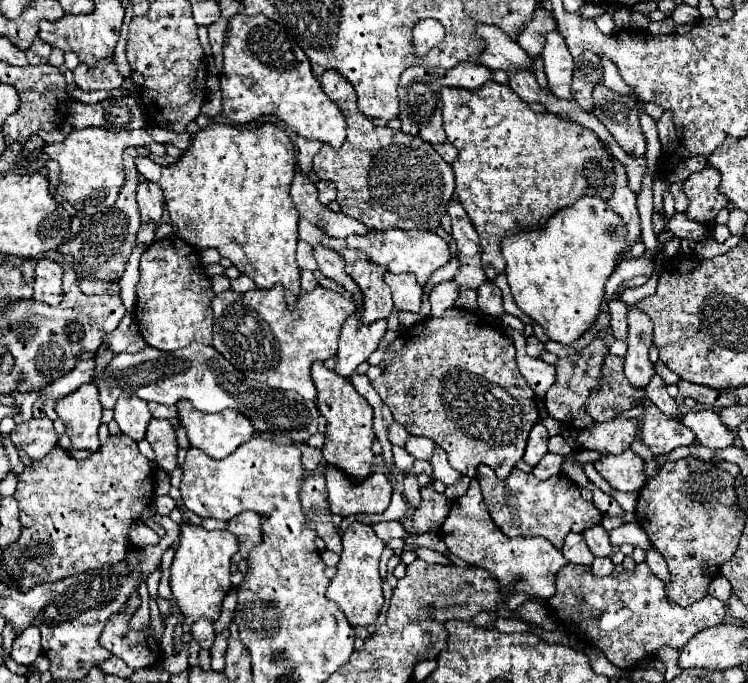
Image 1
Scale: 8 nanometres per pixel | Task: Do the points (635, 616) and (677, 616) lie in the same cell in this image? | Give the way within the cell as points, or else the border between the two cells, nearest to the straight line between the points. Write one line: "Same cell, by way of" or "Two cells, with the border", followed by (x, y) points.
Same cell, by way of (665, 612)

